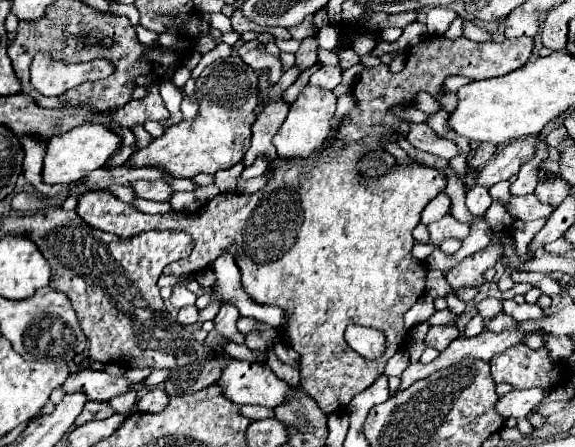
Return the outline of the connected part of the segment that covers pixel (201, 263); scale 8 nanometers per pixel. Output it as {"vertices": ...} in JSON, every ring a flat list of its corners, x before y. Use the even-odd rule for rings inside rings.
{"vertices":[[432,36,424,38,420,44,408,50,406,68,398,74,392,74,386,64,378,64,372,68,364,68,358,76,358,82,352,90,356,98,356,108,350,110,344,118,340,118,328,136,332,140,332,148,324,154,310,158,276,158,272,168,268,168,268,182,264,188,254,194,236,194,226,192,208,200,202,210,192,214,170,212,170,214,144,214,136,210,132,204,118,200,108,190,86,192,78,198,76,212,90,226,118,234,120,238,132,238,134,234,146,230,182,230,194,238,194,250,188,258,172,262,166,266,164,274,187,276,194,272,202,272,212,264,222,250,234,254,236,264,242,274,242,288,258,302,272,304,286,310,286,324,282,326,284,340,300,354,300,386,302,390,316,400,324,414,342,412,350,404,350,400,364,392,368,386,382,376,388,358,392,358,406,342,408,328,404,326,404,312,408,312,416,300,424,294,426,282,426,264,412,256,412,230,420,222,420,214,424,206,438,196,446,188,446,176,430,166,420,166,420,162,408,158,406,162,396,162,396,168,388,174,372,180,362,180,356,170,356,162,374,150,384,150,388,144,398,144,398,138,408,134,410,122,396,116,392,110,396,106,414,106,418,92,428,92,432,98,440,100,444,80,448,76,466,76,470,80,486,80,498,78,506,72,518,70,524,66,532,54,534,42,530,38,508,38,502,44,496,42,472,42,468,38,442,38],[348,324,372,326,386,334,388,348,384,356,376,360,364,360,358,356,344,340,344,328]]}

